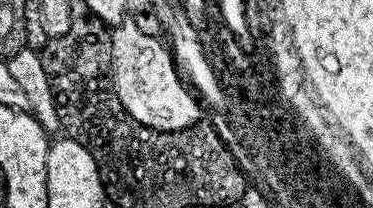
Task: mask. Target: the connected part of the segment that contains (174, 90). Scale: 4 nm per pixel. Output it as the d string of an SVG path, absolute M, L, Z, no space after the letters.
M126 19L111 32L110 42L113 71L114 75L118 75L116 86L122 93L123 101L130 106L130 112L134 113L134 118L139 120L142 127L159 133L178 135L183 129L192 129L199 124L198 97L191 92L185 80L182 82L178 78L179 66L171 50L166 50L158 37L144 35L136 27L136 23Z

